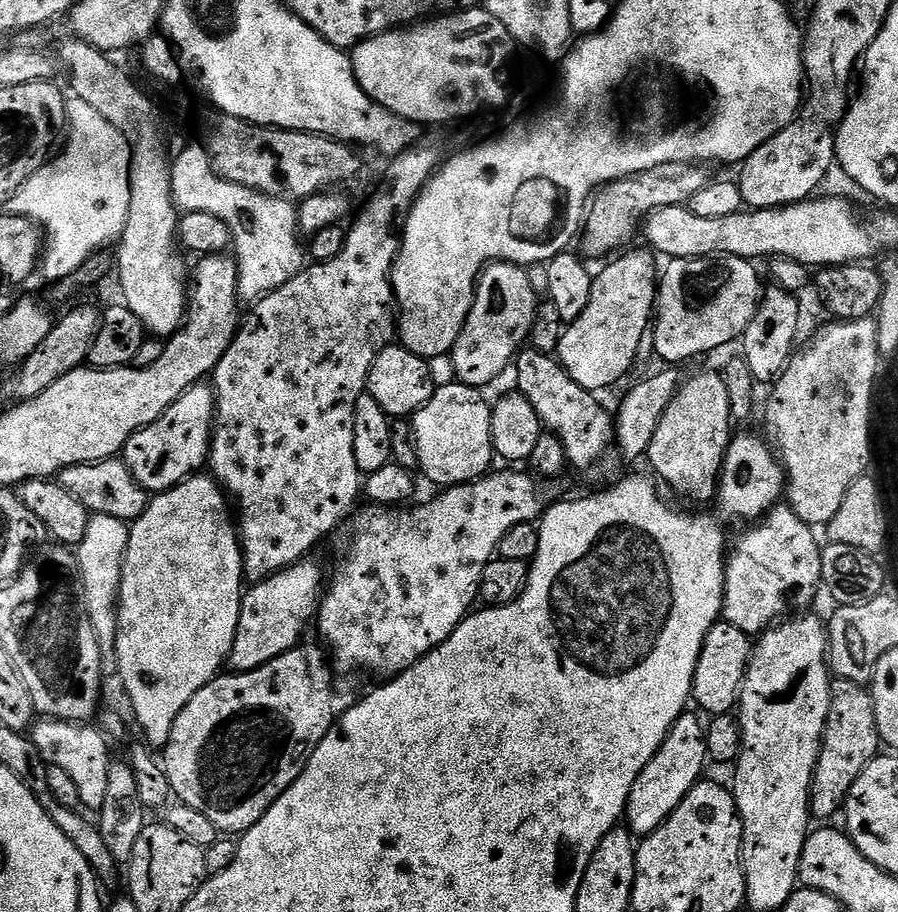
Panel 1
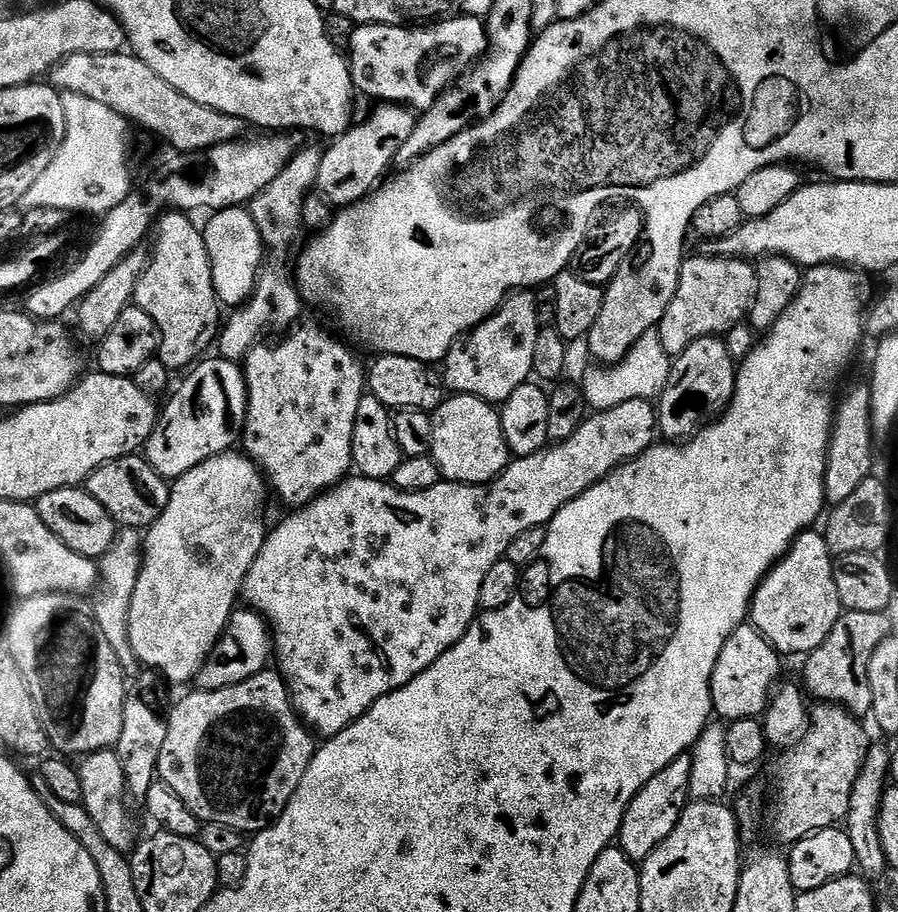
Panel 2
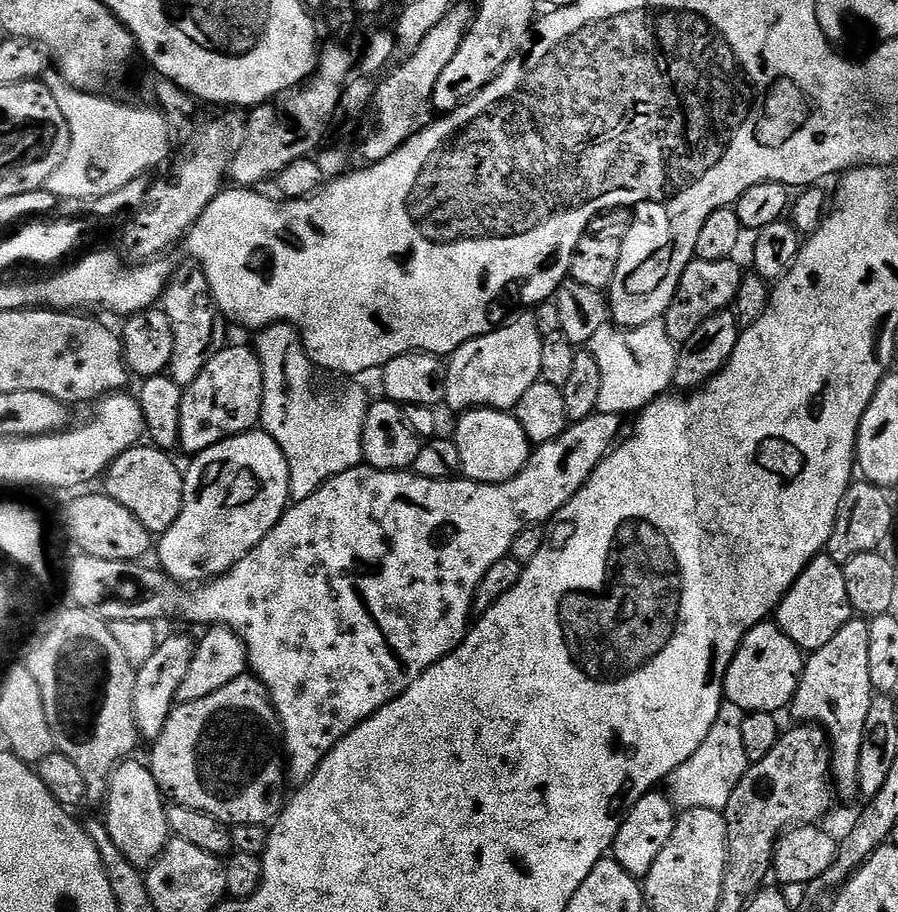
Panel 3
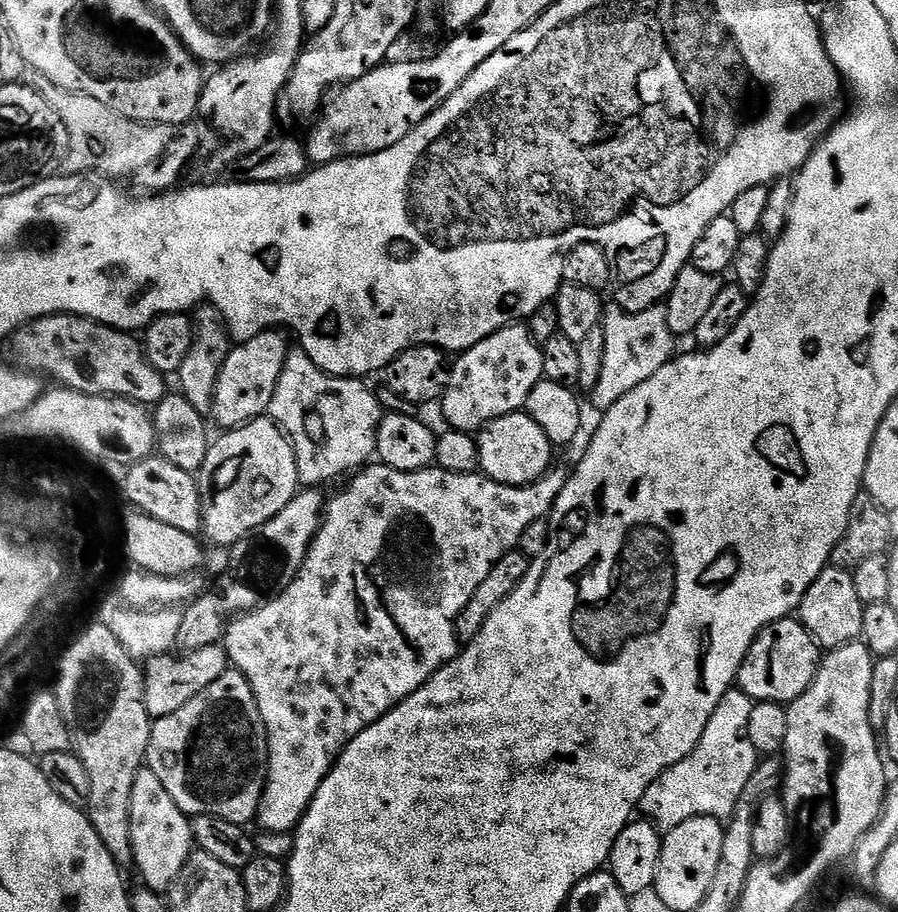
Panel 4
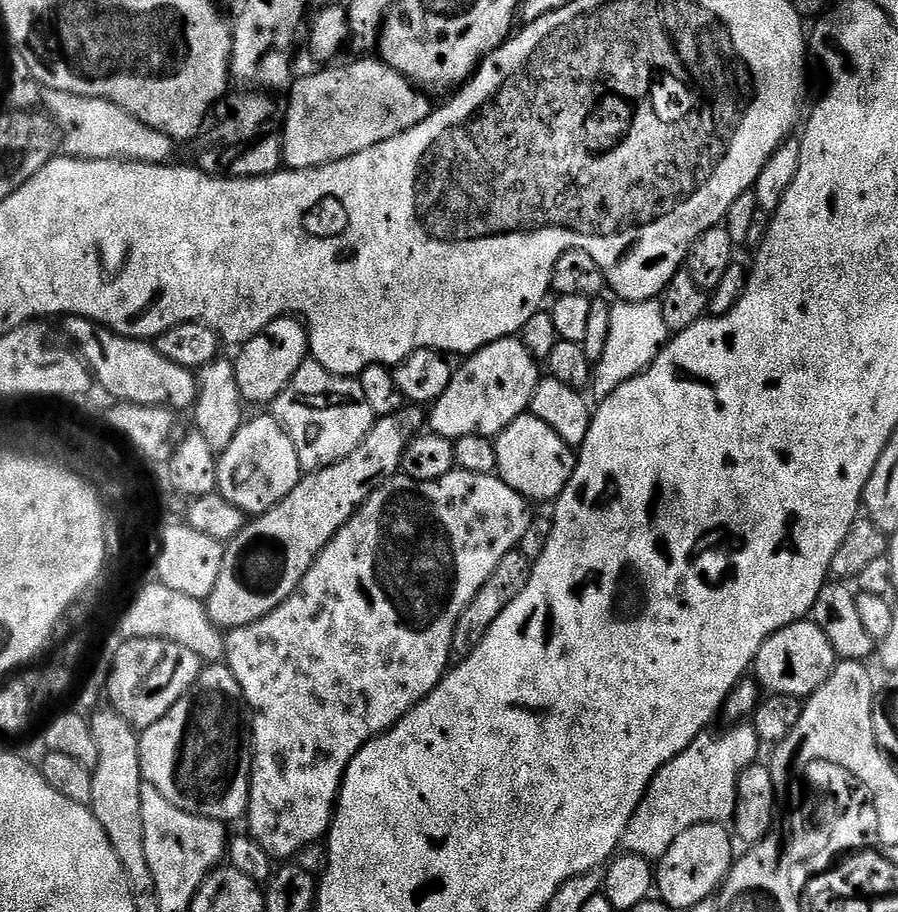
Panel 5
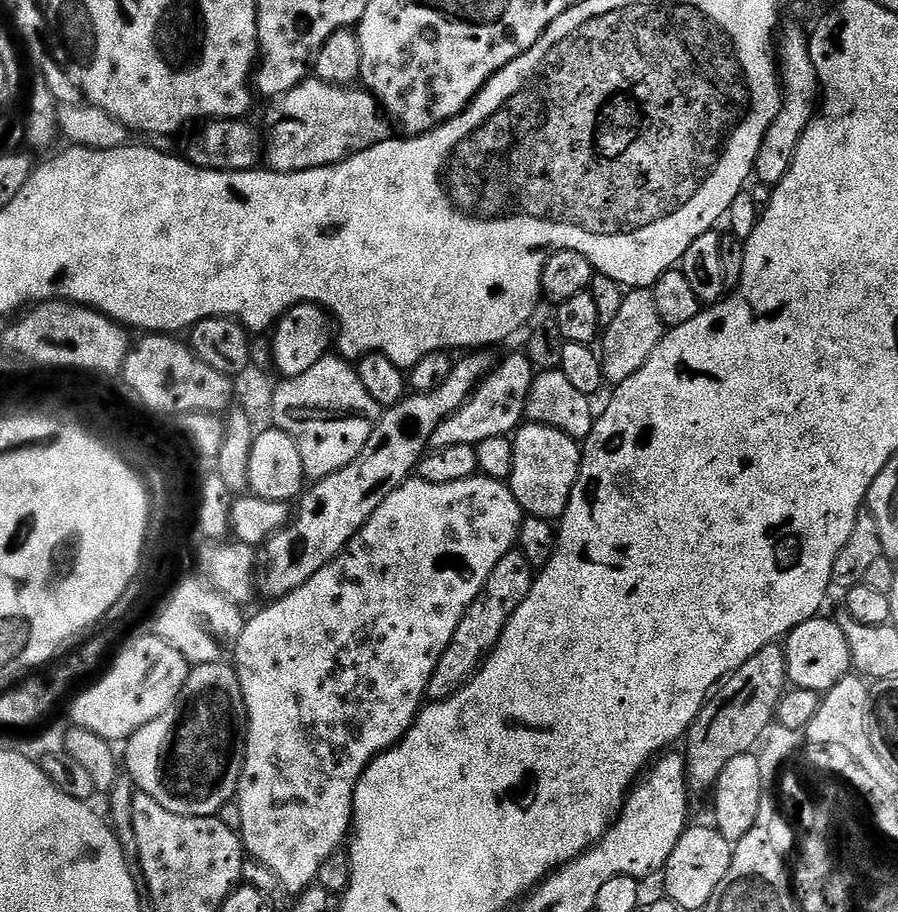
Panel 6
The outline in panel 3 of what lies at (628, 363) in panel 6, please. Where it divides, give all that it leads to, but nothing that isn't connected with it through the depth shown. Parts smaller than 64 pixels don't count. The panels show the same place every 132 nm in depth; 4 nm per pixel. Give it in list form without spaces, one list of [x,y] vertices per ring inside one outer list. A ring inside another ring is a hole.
[[[663,317],[651,319],[646,326],[621,329],[612,323],[603,324],[594,334],[588,351],[601,371],[602,391],[598,394],[597,411],[619,416],[639,411],[673,385],[679,356],[678,346],[669,336]]]

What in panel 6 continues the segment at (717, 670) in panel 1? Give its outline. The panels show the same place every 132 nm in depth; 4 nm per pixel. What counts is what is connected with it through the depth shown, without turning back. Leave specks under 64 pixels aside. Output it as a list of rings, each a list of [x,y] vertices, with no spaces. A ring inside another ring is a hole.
[[[817,618],[802,622],[793,632],[788,633],[782,647],[784,649],[784,665],[788,668],[788,679],[792,688],[814,690],[823,694],[830,691],[842,677],[849,675],[854,668],[850,654],[850,642],[835,619],[823,620],[823,618]]]

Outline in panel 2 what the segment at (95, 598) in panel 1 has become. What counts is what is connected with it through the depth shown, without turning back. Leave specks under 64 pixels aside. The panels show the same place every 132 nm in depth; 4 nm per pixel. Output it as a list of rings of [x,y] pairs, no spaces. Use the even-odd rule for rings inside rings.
[[[120,528],[110,550],[106,550],[106,554],[101,556],[98,561],[98,593],[100,592],[100,597],[94,600],[94,615],[102,634],[106,634],[106,642],[110,642],[110,647],[114,650],[118,662],[126,670],[135,669],[138,664],[128,637],[128,615],[143,558],[144,536],[141,529]]]

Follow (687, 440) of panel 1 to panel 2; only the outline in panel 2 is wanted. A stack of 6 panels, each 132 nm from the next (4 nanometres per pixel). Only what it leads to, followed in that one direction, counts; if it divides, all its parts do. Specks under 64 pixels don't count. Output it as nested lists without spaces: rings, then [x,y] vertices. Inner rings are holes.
[[[707,336],[698,338],[698,342],[690,342],[690,346],[672,360],[669,381],[658,397],[659,435],[668,442],[683,442],[712,423],[736,393],[737,371],[737,361],[730,358],[723,338]]]

